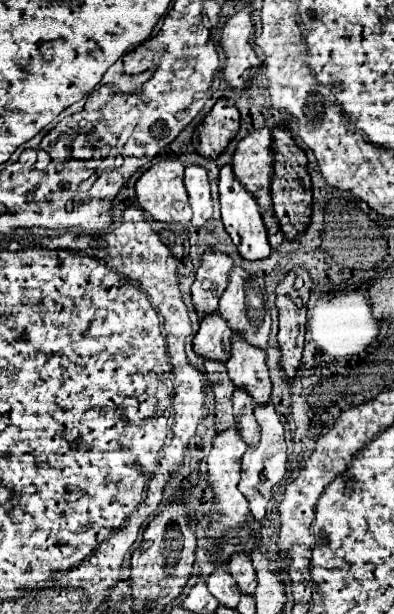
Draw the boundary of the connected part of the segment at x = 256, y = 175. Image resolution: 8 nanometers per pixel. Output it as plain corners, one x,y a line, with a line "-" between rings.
267,128
263,130
257,130
249,136
245,136
239,144
237,144
237,150
233,154
233,174
235,178
245,186
245,190
255,196
257,204
261,206
261,216
263,216
263,222
267,226
267,232
269,232
269,244
271,248
279,248
279,244
283,242
283,234
279,230
279,224
277,224
277,218
273,216
273,204
271,204
271,176
273,176
273,152
271,152
271,132

